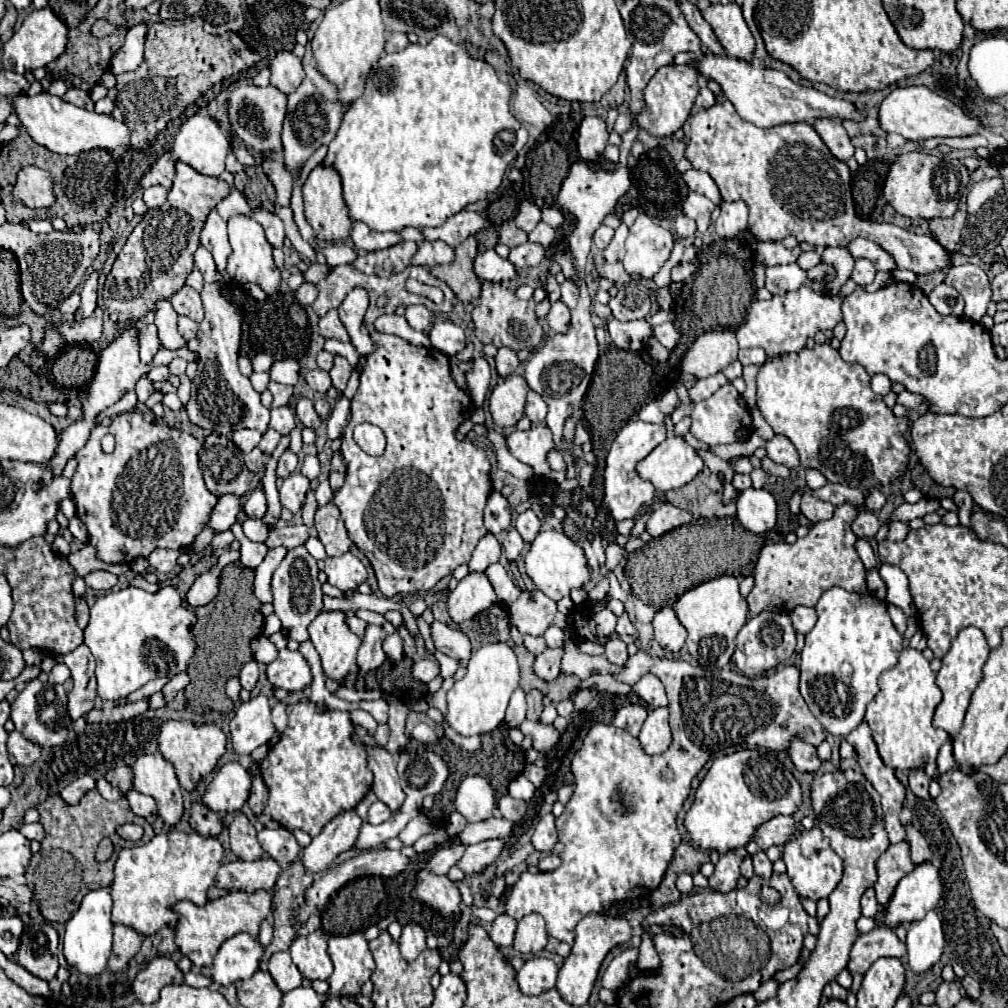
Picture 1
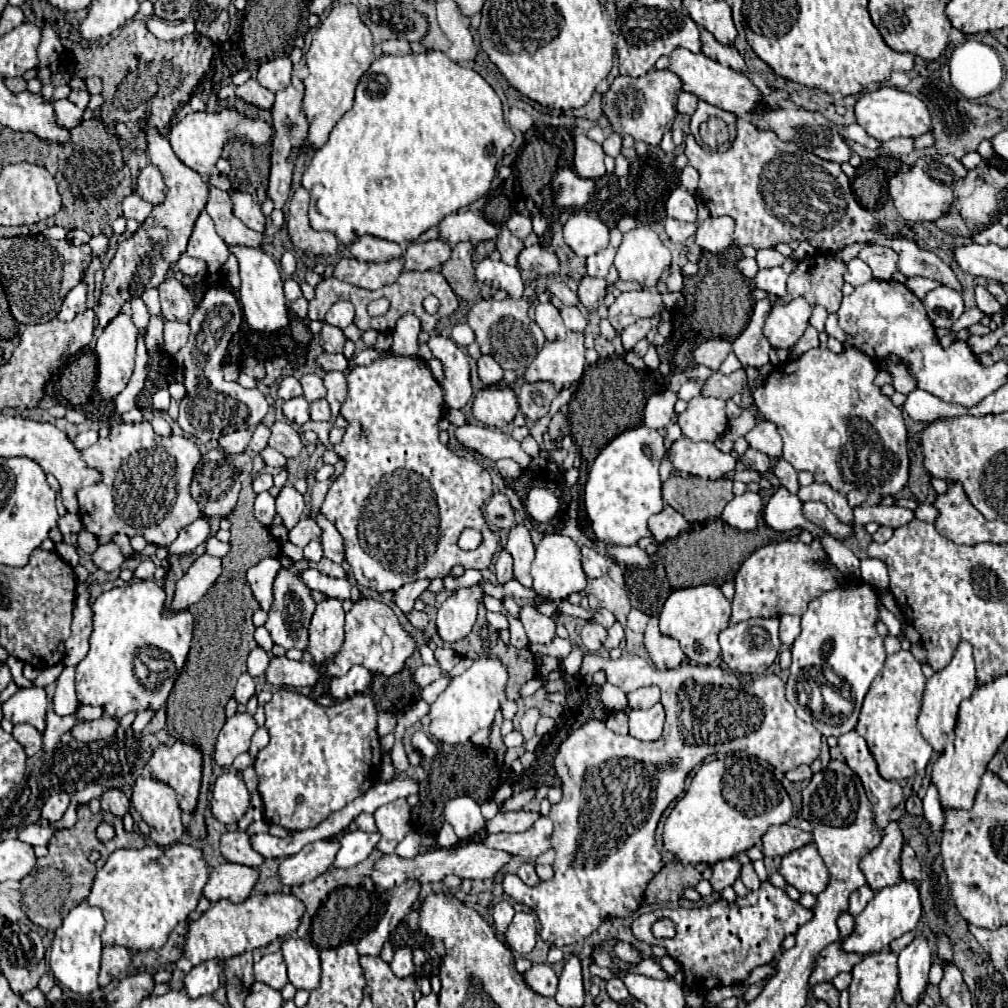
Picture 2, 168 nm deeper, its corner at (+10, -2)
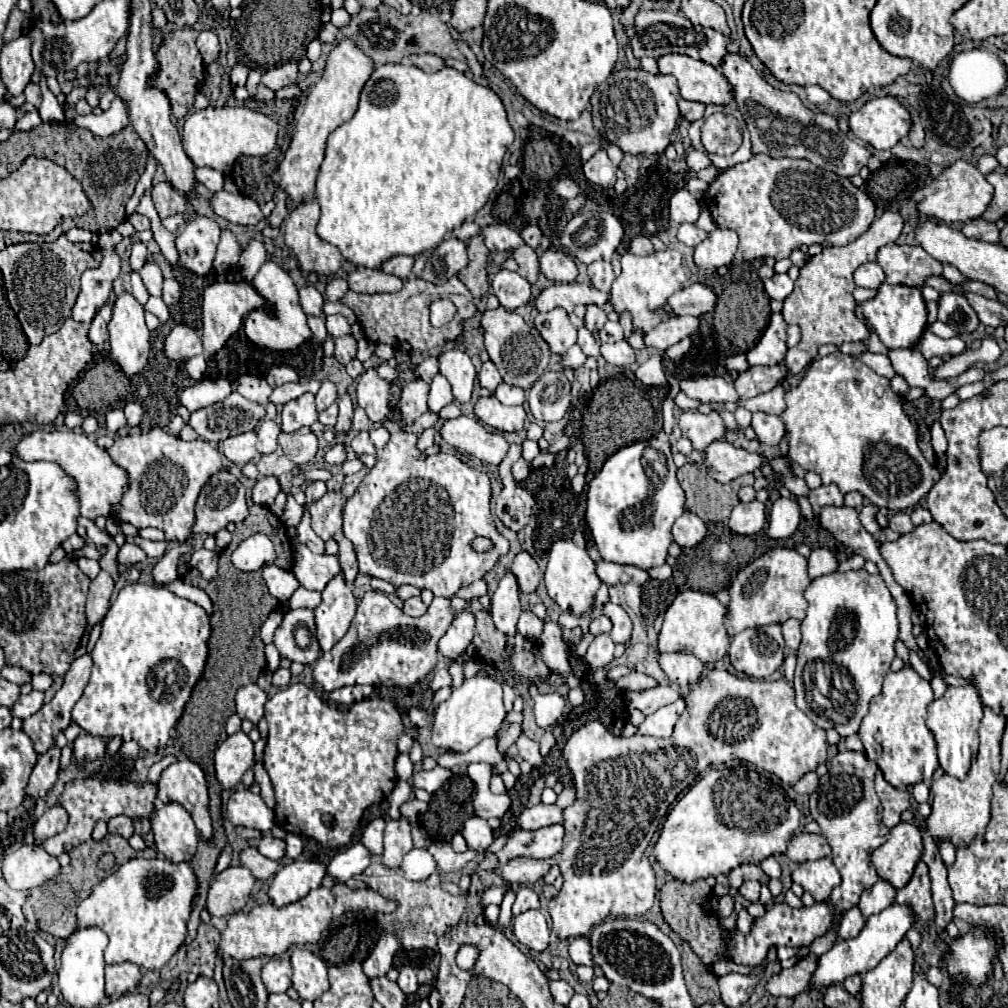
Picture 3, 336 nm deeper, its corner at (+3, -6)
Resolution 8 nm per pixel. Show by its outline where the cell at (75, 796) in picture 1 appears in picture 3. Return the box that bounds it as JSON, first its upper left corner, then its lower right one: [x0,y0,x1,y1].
[34,805,68,845]

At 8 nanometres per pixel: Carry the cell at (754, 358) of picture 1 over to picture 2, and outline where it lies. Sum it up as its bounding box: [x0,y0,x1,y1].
[733,301,771,367]

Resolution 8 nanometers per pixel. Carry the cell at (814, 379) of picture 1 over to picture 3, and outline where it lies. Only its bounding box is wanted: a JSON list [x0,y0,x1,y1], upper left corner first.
[780,351,940,509]

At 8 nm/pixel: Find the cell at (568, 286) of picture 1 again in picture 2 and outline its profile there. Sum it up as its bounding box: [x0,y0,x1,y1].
[563,307,587,333]

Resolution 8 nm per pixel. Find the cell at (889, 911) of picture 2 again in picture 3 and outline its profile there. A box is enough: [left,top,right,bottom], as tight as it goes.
[812,903,914,987]

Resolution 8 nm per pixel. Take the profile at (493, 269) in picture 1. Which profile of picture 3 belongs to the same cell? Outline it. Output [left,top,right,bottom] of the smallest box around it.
[492,269,530,311]

